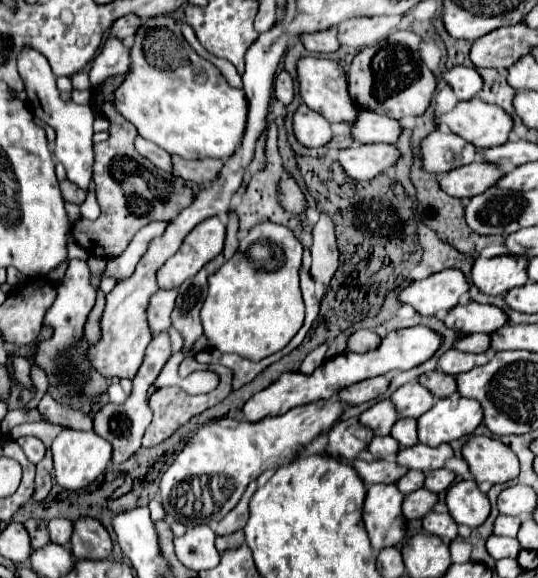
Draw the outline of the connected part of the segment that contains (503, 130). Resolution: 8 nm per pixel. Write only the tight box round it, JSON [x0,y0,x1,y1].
[437,97,513,149]

